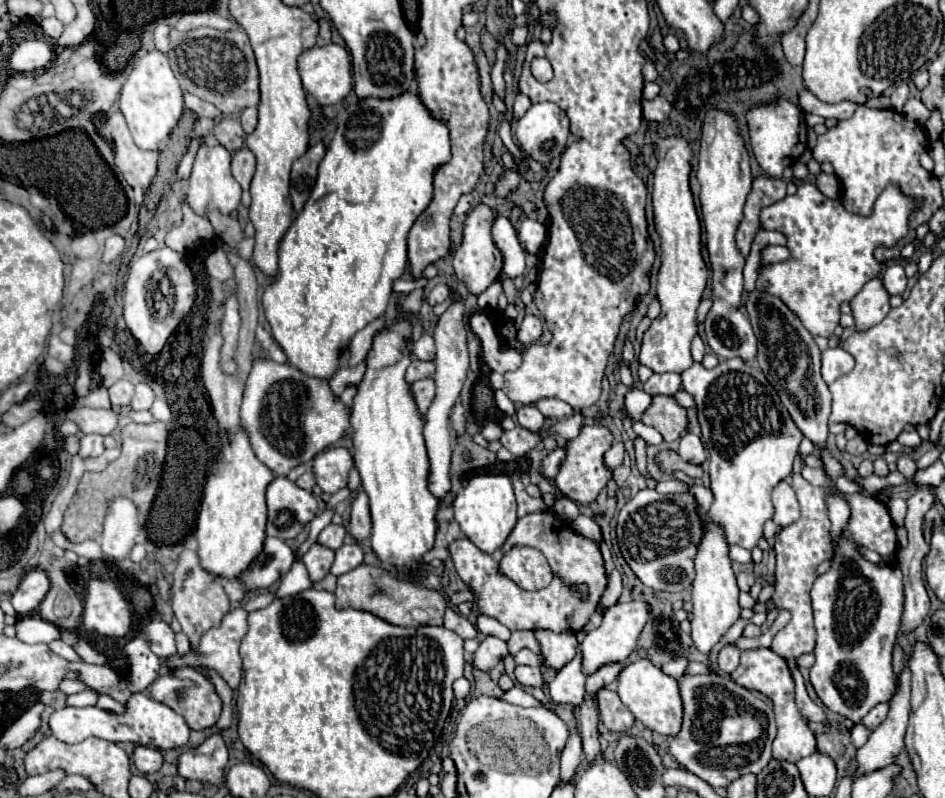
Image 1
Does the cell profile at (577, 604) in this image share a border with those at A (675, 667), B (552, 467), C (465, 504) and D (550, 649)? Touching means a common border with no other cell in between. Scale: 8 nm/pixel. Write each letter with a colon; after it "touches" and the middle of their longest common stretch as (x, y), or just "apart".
A: apart
B: apart
C: touches (497, 548)
D: touches (556, 632)

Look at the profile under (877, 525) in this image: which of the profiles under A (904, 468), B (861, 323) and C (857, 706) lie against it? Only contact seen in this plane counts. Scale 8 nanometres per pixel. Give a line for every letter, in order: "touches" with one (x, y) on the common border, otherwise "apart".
A: apart
B: apart
C: touches (852, 542)

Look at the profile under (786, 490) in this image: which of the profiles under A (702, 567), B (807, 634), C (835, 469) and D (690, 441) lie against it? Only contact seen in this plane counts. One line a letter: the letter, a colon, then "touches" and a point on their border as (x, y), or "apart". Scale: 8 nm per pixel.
A: apart
B: touches (798, 504)
C: apart
D: apart

